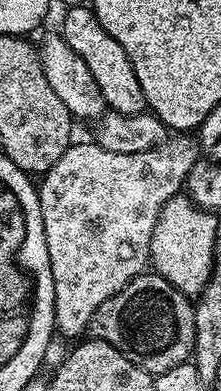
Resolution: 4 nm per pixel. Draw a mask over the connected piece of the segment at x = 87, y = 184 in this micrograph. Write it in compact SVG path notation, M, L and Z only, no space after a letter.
M172 136L157 149L133 154L106 152L95 140L79 142L62 152L62 160L38 182L42 228L46 232L50 272L54 276L56 330L76 339L87 331L88 321L103 302L149 269L148 253L154 224L158 224L164 205L185 189L190 168L194 168L201 157L197 139L192 136Z

